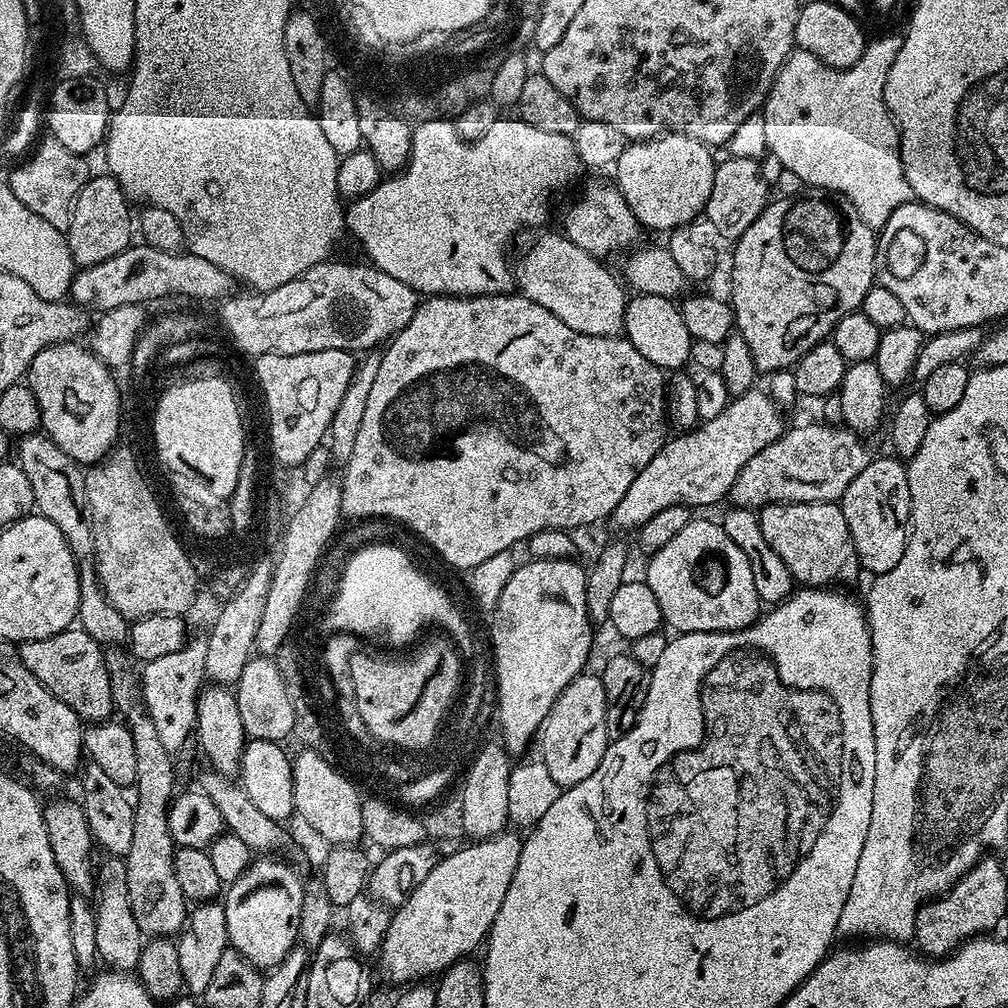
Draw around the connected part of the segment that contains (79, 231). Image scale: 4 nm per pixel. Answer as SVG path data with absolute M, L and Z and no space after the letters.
M101 174L88 179L86 186L82 186L82 194L78 194L78 202L74 202L74 218L70 218L66 233L73 265L89 268L129 248L133 243L134 212L132 216L128 207L129 198L113 176Z

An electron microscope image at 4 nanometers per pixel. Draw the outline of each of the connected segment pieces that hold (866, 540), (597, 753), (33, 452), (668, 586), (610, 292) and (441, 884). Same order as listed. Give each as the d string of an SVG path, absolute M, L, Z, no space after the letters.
M895 455L869 459L866 470L846 486L838 503L846 514L846 526L854 542L854 550L860 559L860 567L873 577L886 574L898 566L906 550L906 542L912 519L912 499L908 485L908 470L905 461Z
M581 674L573 678L554 702L550 714L544 719L544 727L538 733L540 740L539 759L544 762L550 777L561 789L590 778L598 770L610 737L606 726L606 690L599 675Z
M29 434L19 437L17 446L14 448L15 463L20 465L21 470L30 478L30 490L34 490L35 511L46 517L66 538L70 550L74 554L80 570L78 578L78 594L80 595L80 611L78 613L79 627L86 634L90 634L101 646L120 646L129 639L129 621L122 614L114 610L114 606L106 598L104 587L96 577L96 565L94 557L94 538L92 528L88 525L85 513L82 511L78 492L72 489L72 476L78 472L77 465L67 456L60 447L46 434Z
M693 518L678 534L678 538L666 542L662 550L651 553L646 582L658 598L658 606L664 615L663 623L677 628L677 633L685 632L733 632L755 624L762 615L762 601L758 590L754 590L754 574L746 554L728 535L723 527L712 520Z
M540 230L533 235L537 236L533 238L532 245L521 254L517 264L515 261L514 280L519 291L526 298L538 302L538 306L550 310L550 314L554 314L554 318L558 318L558 322L566 322L566 326L570 326L570 330L578 330L578 334L620 336L624 331L625 285L619 279L616 281L600 265L603 263L597 257L586 254L586 250L574 246L574 242L570 242L568 236L559 231L556 231L557 233L544 231L548 230Z
M505 830L489 840L469 843L469 848L460 846L456 853L445 856L426 878L419 880L404 902L391 913L388 929L378 951L380 968L390 983L407 986L432 978L428 976L439 977L452 964L463 961L469 955L467 952L474 951L476 947L479 949L485 943L494 918L498 918L498 910L502 910L506 890L510 890L510 882L518 866L522 840L512 832L516 833Z

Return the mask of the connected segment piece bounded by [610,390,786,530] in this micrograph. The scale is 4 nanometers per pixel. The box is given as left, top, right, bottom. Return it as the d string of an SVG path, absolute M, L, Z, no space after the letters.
M764 390L744 392L729 399L727 406L714 418L703 421L701 426L685 431L665 442L650 458L647 466L640 471L638 478L630 482L630 490L622 494L618 506L614 506L610 517L620 528L635 530L641 528L649 518L654 518L658 510L666 510L666 506L686 504L716 504L727 497L733 482L742 466L758 454L758 450L766 450L770 442L774 442L786 431L786 423L780 417L781 409L773 402L772 397Z

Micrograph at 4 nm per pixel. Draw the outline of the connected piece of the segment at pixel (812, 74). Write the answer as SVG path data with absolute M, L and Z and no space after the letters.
M898 31L888 32L885 36L880 36L877 40L869 39L864 45L864 53L862 58L858 58L858 62L854 62L854 66L849 68L829 68L823 64L814 54L793 50L786 58L786 62L780 67L780 72L776 75L776 81L772 84L772 89L768 92L768 98L764 102L762 115L766 122L766 142L768 143L768 151L778 155L779 161L782 162L784 168L794 170L794 174L798 174L798 178L802 178L805 186L814 188L823 188L826 192L836 192L840 196L847 198L854 206L854 210L858 214L858 218L862 218L862 222L866 222L866 226L870 226L874 230L884 227L885 222L890 218L890 214L894 214L894 210L898 210L898 206L909 203L913 199L912 187L910 182L906 180L904 167L900 161L899 147L900 137L898 135L898 125L888 110L888 104L884 100L884 87L886 86L886 78L890 66L894 62L894 58L898 58L898 50L902 50L903 35Z

